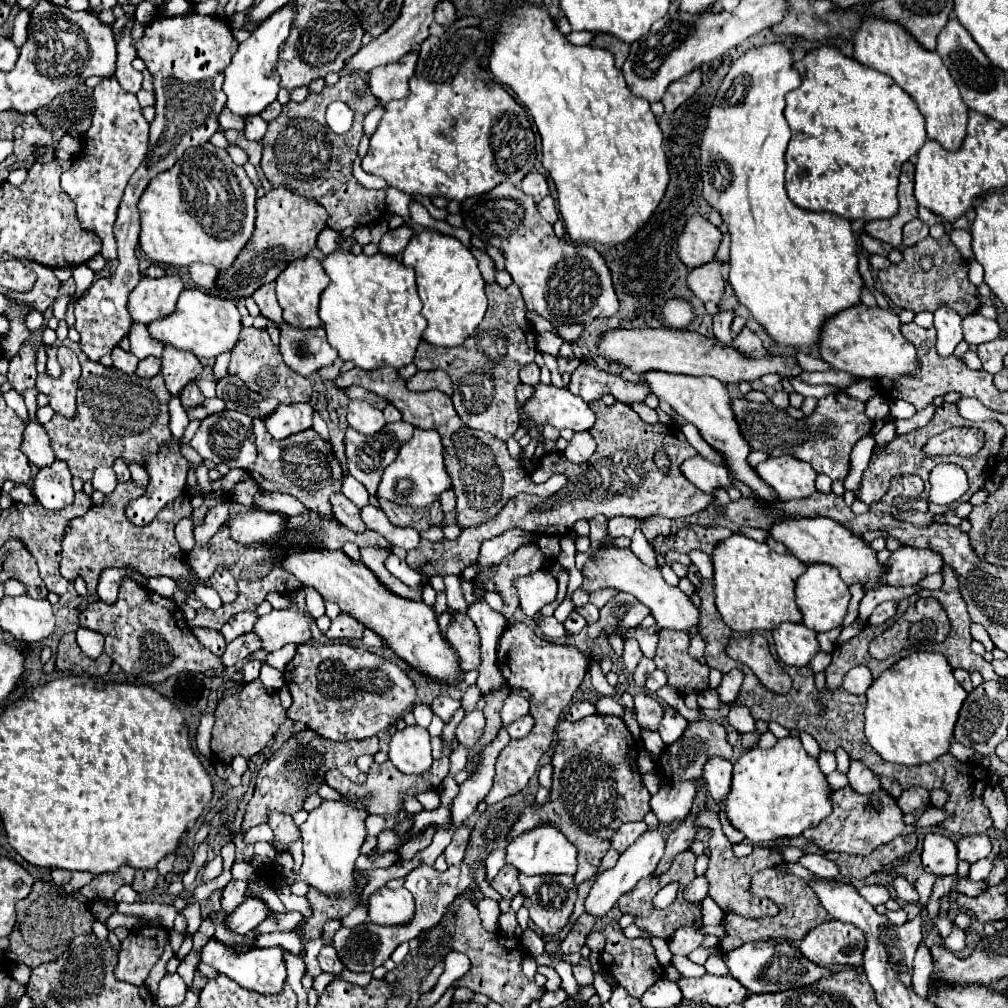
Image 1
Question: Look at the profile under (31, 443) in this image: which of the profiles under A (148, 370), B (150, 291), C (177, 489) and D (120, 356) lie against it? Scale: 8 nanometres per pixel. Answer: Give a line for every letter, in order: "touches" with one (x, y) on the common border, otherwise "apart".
A: apart
B: apart
C: apart
D: apart

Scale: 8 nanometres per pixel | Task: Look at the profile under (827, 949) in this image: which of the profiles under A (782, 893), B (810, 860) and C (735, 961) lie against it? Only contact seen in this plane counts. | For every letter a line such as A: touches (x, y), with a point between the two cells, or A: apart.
A: touches (811, 929)
B: apart
C: touches (809, 959)

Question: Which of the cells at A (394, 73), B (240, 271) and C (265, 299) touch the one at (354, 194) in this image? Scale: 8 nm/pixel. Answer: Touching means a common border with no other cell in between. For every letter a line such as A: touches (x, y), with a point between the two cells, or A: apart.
A: touches (373, 95)
B: touches (307, 198)
C: apart

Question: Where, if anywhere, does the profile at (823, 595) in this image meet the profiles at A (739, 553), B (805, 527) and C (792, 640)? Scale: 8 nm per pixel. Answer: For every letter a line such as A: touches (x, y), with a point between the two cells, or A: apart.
A: touches (794, 594)
B: touches (832, 567)
C: touches (808, 627)

